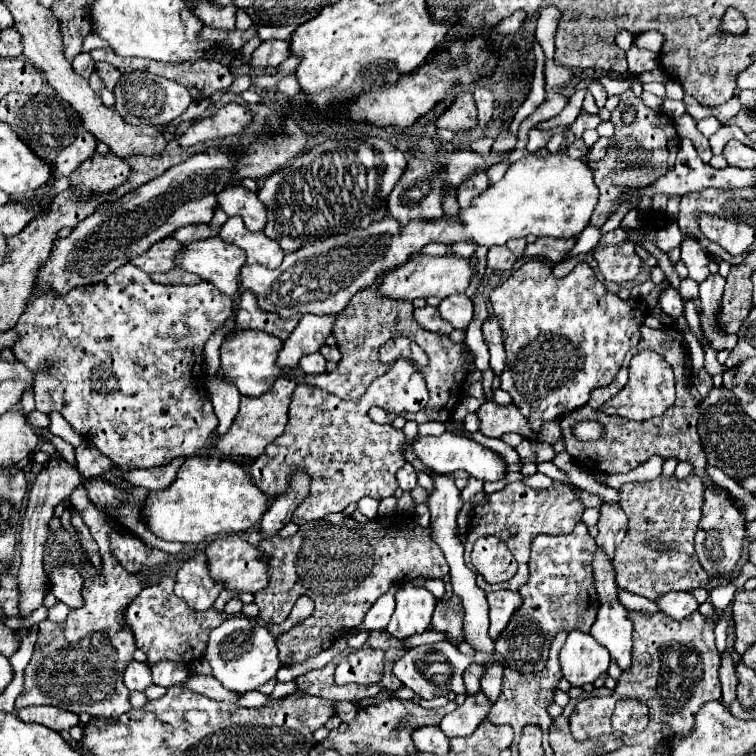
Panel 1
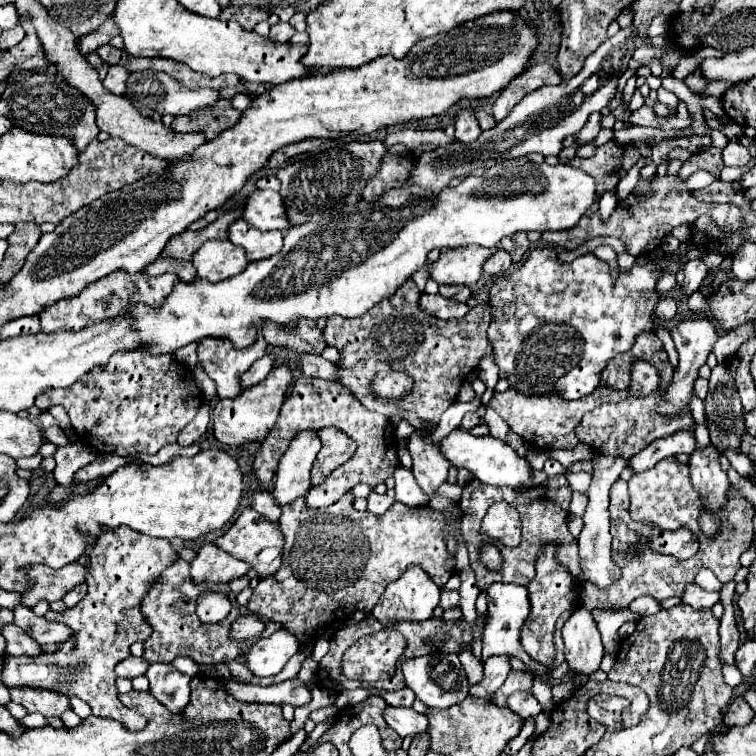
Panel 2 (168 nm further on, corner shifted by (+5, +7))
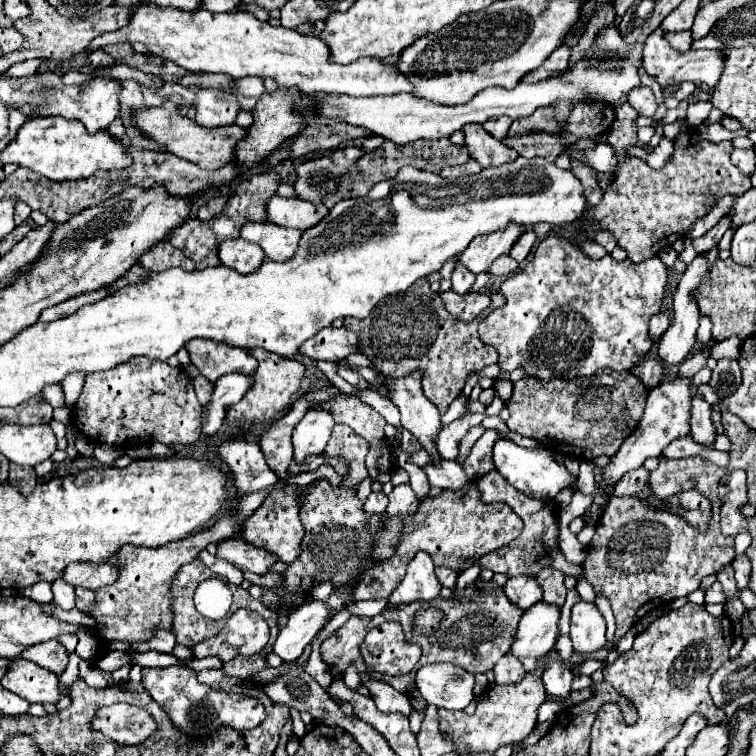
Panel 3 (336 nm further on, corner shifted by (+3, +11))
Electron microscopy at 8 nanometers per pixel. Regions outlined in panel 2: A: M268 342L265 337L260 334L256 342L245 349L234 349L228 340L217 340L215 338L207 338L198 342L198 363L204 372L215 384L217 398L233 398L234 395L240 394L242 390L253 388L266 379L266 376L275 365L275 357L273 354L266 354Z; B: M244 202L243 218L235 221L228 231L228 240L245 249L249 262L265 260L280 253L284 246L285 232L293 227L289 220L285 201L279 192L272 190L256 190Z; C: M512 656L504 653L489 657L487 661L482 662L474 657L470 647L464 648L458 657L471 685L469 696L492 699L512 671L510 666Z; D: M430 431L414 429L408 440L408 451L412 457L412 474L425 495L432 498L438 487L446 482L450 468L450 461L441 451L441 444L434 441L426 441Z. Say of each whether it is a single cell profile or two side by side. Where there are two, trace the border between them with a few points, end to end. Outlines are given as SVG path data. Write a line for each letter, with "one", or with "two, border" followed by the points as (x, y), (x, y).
A: two, border (265, 354), (238, 379), (238, 385), (242, 389)
B: two, border (243, 217), (249, 224), (259, 230), (278, 229), (284, 232)
C: two, border (483, 662), (481, 681), (471, 685)
D: one

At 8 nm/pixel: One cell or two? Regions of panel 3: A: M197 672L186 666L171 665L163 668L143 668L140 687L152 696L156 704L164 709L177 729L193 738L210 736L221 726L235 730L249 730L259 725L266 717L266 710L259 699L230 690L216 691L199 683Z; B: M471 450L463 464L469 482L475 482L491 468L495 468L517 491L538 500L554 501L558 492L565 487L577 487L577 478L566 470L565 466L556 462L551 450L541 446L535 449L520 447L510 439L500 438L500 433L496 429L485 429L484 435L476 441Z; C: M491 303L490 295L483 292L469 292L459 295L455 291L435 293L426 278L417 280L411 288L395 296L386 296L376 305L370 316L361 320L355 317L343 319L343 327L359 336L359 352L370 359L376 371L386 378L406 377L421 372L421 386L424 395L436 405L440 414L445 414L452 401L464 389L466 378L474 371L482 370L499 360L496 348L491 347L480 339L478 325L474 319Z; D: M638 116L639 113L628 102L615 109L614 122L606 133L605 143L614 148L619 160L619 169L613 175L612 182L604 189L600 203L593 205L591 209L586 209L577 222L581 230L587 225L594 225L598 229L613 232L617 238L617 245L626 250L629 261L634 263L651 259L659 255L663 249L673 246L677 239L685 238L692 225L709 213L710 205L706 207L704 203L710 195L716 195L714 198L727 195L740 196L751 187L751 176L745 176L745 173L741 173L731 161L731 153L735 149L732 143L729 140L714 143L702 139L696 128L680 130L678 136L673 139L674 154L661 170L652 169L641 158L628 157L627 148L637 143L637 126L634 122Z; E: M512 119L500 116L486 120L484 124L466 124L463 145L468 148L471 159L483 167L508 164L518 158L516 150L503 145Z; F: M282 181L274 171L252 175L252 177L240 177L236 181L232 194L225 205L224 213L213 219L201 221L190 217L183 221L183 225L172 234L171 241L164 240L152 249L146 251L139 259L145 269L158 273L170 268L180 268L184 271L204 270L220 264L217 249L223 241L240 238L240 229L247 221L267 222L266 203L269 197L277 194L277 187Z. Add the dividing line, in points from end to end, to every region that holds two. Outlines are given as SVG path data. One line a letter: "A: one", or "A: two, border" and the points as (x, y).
A: one
B: two, border (499, 438), (492, 445), (491, 460), (493, 467)
C: two, border (439, 294), (442, 304), (454, 316), (462, 320), (474, 319)
D: one
E: two, border (482, 124), (481, 126), (487, 132), (502, 140)
F: two, border (171, 240), (193, 261), (197, 269)

